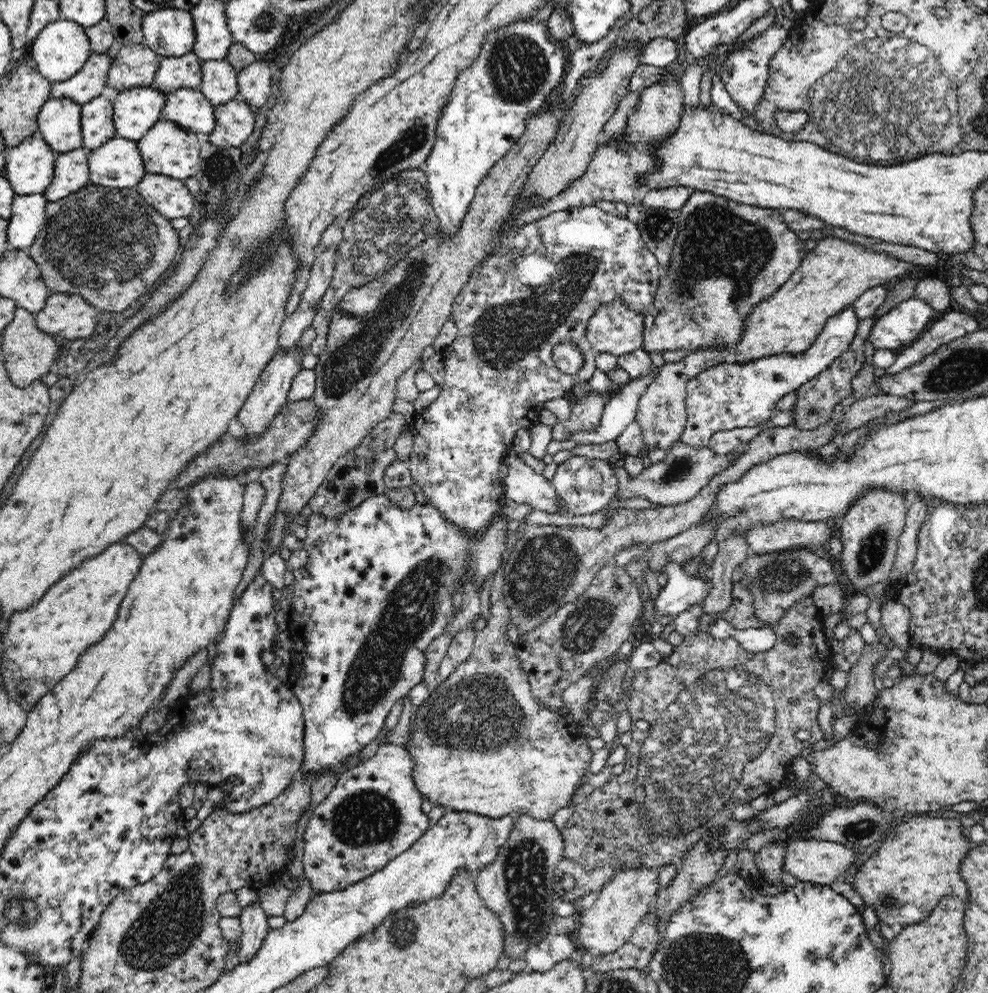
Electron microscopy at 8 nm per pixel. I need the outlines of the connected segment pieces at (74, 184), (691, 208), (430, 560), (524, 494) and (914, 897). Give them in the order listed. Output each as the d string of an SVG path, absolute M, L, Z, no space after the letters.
M80 147L57 155L54 162L54 178L43 192L47 203L62 200L91 183L88 154L89 150Z
M692 190L689 200L679 211L678 218L679 233L669 256L670 262L668 264L668 270L662 273L659 285L657 286L655 299L649 306L648 314L644 316L644 346L642 346L642 349L647 353L651 353L676 350L692 352L708 349L709 347L712 347L712 349L722 349L723 347L734 348L734 346L740 343L740 336L742 336L742 330L744 330L744 320L746 320L746 316L752 312L752 308L754 308L758 302L762 302L762 300L766 300L768 296L774 294L776 290L792 276L792 273L800 266L802 258L808 254L809 250L806 249L805 241L798 238L798 233L786 226L781 210L739 204L728 198L715 196L715 194L711 192Z
M396 460L386 470L383 476L384 485L388 488L404 488L409 486L415 494L415 505L411 509L401 509L392 504L384 494L369 496L357 507L350 508L345 513L340 513L337 517L328 517L322 513L312 513L305 522L307 526L307 536L303 540L304 550L308 553L308 564L294 570L295 585L293 590L292 604L290 604L289 633L292 636L294 647L292 649L292 663L289 664L289 685L300 701L304 713L304 758L302 758L302 768L298 774L309 775L318 773L324 769L332 768L340 764L344 759L354 755L358 750L364 748L370 742L378 738L382 732L382 726L392 710L392 706L406 695L423 680L424 668L426 668L426 648L434 638L438 638L448 622L455 613L461 610L458 603L454 603L460 588L469 580L474 581L478 594L483 590L486 577L495 574L502 561L506 543L508 542L508 524L506 516L502 511L498 511L490 521L487 529L479 535L468 536L458 525L450 523L442 512L438 511L428 497L424 495L422 487L411 478L408 462Z
M511 447L502 458L503 463L508 465L508 474L503 479L504 497L518 504L530 504L546 514L564 512L566 507L558 501L554 485L543 475L537 474L517 455L518 452Z
M909 815L902 821L906 824L900 824L880 850L859 867L851 885L864 904L876 911L880 923L892 926L922 922L940 898L948 894L968 898L968 886L960 876L958 864L962 864L970 846L962 836L962 822L956 818L956 815L941 818Z

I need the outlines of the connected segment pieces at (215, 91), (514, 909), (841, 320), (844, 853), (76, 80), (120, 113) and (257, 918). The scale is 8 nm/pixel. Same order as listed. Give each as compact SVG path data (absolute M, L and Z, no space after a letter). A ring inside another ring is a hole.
M226 59L201 61L201 69L203 78L199 90L212 105L227 104L238 94L239 71Z
M517 814L515 821L496 860L473 874L478 894L503 924L503 951L510 960L522 957L532 944L542 942L549 933L557 905L555 868L564 852L563 836L552 818L538 820Z
M852 306L834 314L822 328L812 346L801 353L780 353L757 358L747 363L720 363L688 381L686 410L687 423L680 441L688 447L708 446L710 437L720 430L760 426L776 410L775 404L786 394L796 391L801 384L826 370L836 358L848 350L857 332L859 318Z
M789 839L784 869L799 881L830 885L856 862L857 849L828 840Z
M92 52L80 72L69 80L53 84L51 98L68 98L81 106L95 100L107 87L111 65L112 59L107 52Z
M157 88L122 90L112 102L116 137L138 143L162 118L167 95Z
M258 898L251 905L243 908L238 918L242 927L242 936L237 955L239 962L244 964L256 956L256 952L260 950L262 940L266 938L270 928L266 922L268 916L259 905Z

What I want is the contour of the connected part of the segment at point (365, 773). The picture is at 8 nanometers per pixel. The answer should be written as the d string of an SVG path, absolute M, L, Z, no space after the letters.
M381 742L379 744L377 753L367 761L360 761L355 767L344 771L339 779L337 780L335 786L333 786L332 791L329 795L314 808L312 817L308 820L308 827L304 833L304 852L302 854L303 858L303 873L310 881L311 890L319 890L319 892L336 892L338 890L344 890L360 880L364 880L367 876L382 870L390 860L394 860L396 856L406 852L412 844L416 842L426 833L428 828L430 828L430 822L428 821L428 815L422 811L420 804L422 804L423 798L422 793L416 789L416 783L414 783L414 775L412 775L412 768L414 768L414 761L410 757L410 753L406 751L406 748L401 745L392 744L390 742Z

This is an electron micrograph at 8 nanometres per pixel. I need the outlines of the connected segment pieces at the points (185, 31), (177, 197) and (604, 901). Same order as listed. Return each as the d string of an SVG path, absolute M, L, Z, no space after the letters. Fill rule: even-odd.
M168 6L143 16L142 33L144 44L162 57L184 56L196 42L191 12Z
M147 172L135 187L150 207L172 220L190 216L194 207L194 196L182 181Z
M648 866L618 868L614 872L614 876L602 886L594 904L589 909L579 911L577 914L580 926L578 926L578 935L575 938L579 944L579 951L603 956L622 948L629 942L634 928L648 914L652 900L654 900L656 892L659 891L660 886L655 869Z

